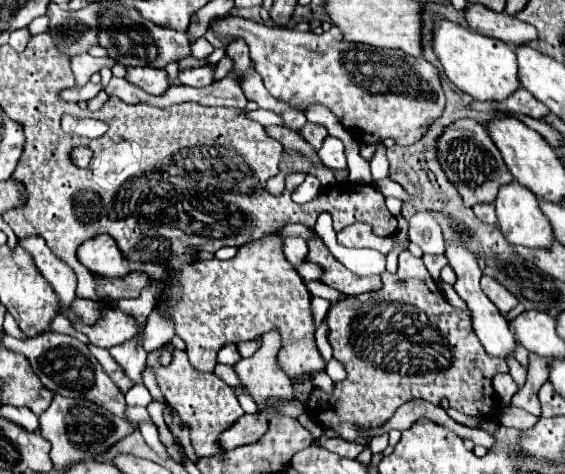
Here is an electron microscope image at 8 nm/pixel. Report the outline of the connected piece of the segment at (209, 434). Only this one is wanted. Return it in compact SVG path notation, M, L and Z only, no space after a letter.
M159 350L151 352L147 362L155 370L159 388L161 388L169 408L173 408L181 416L181 420L185 420L189 424L195 454L199 458L203 458L203 456L215 456L215 452L223 452L219 448L219 444L215 444L217 436L243 416L243 408L239 406L235 390L231 386L227 386L223 380L219 380L215 374L203 374L203 372L197 372L195 368L191 368L185 352L175 352L173 362L165 368L159 366L157 356L159 356Z

